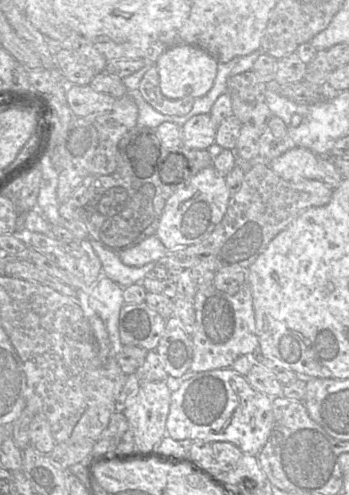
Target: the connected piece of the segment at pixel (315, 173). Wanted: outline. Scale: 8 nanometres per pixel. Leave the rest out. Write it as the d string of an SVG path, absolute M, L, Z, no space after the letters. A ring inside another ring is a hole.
M294 147L272 160L269 166L286 181L321 180L320 157L306 148Z

